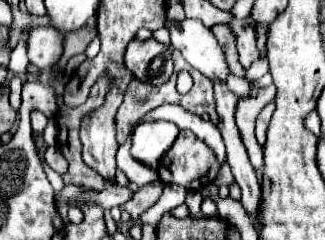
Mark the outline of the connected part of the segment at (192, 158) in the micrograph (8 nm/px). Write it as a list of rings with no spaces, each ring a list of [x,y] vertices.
[[[181,130],[173,150],[161,158],[159,178],[165,184],[179,184],[187,190],[201,190],[217,178],[221,164],[215,152],[191,130]]]

